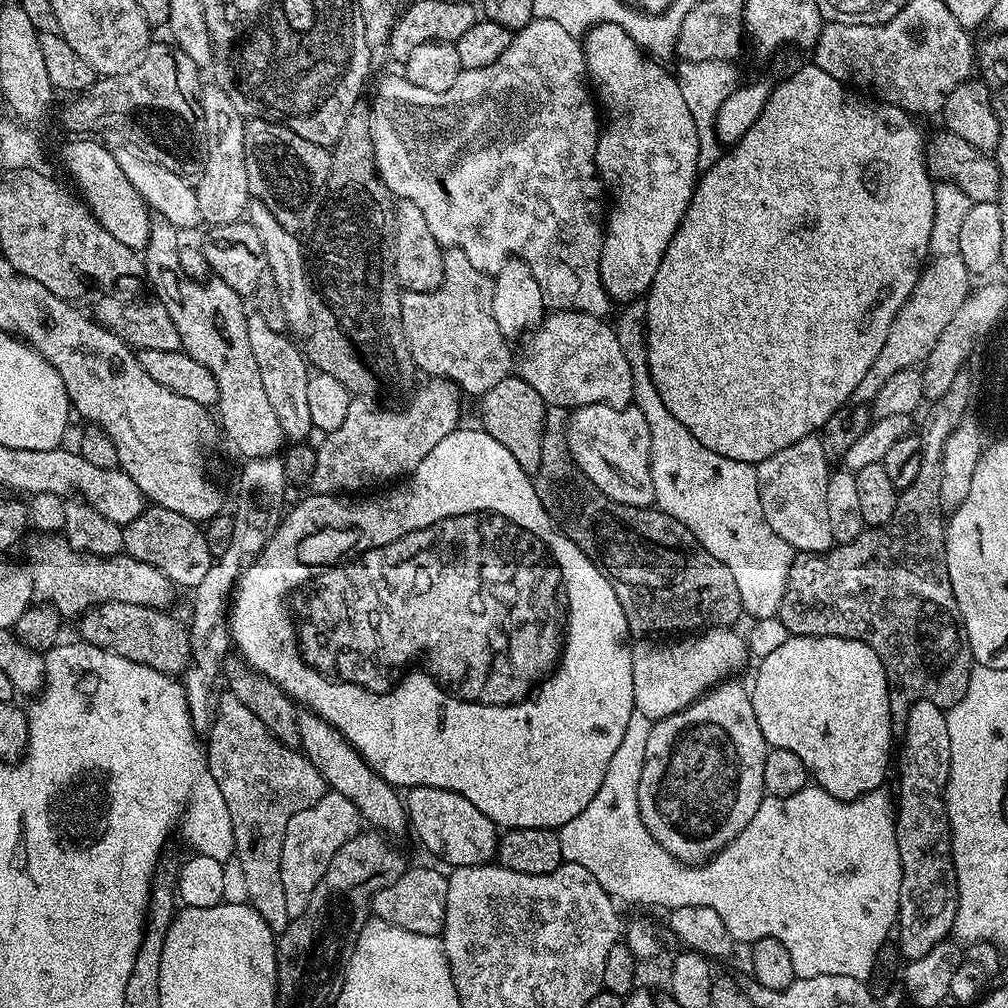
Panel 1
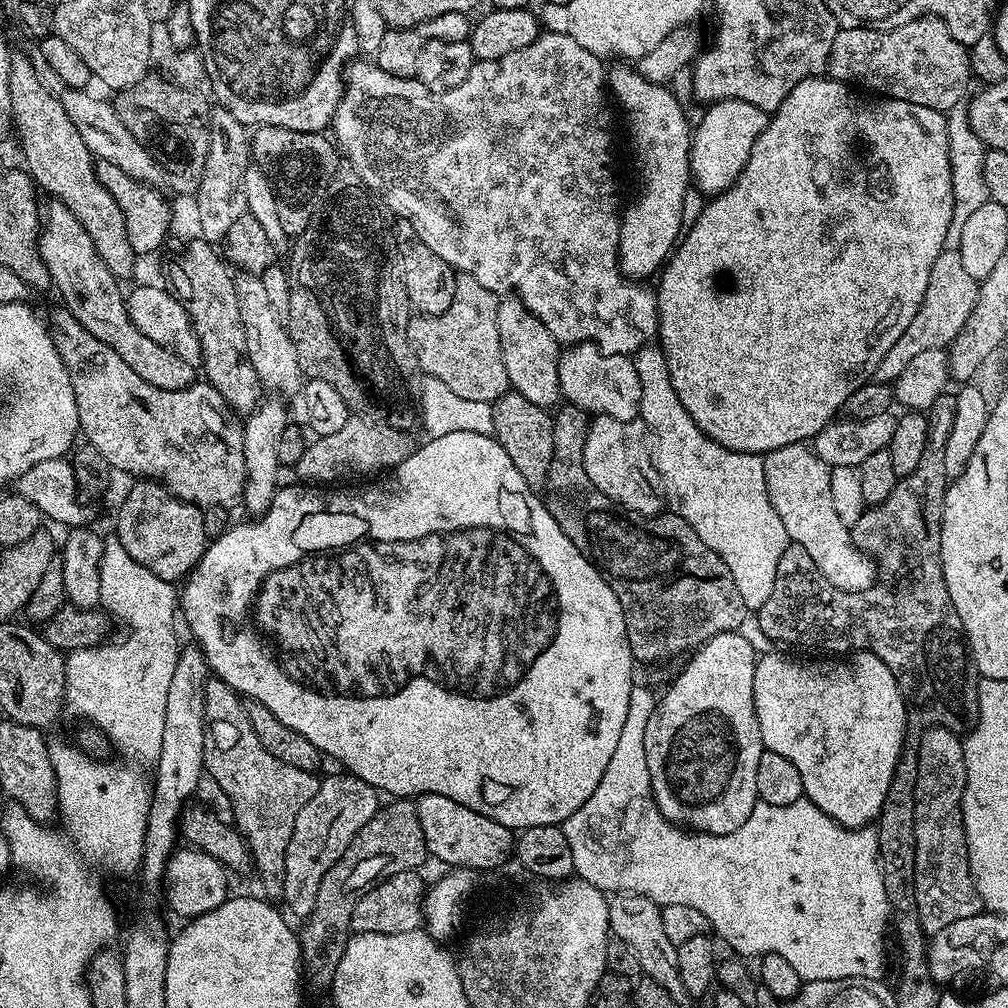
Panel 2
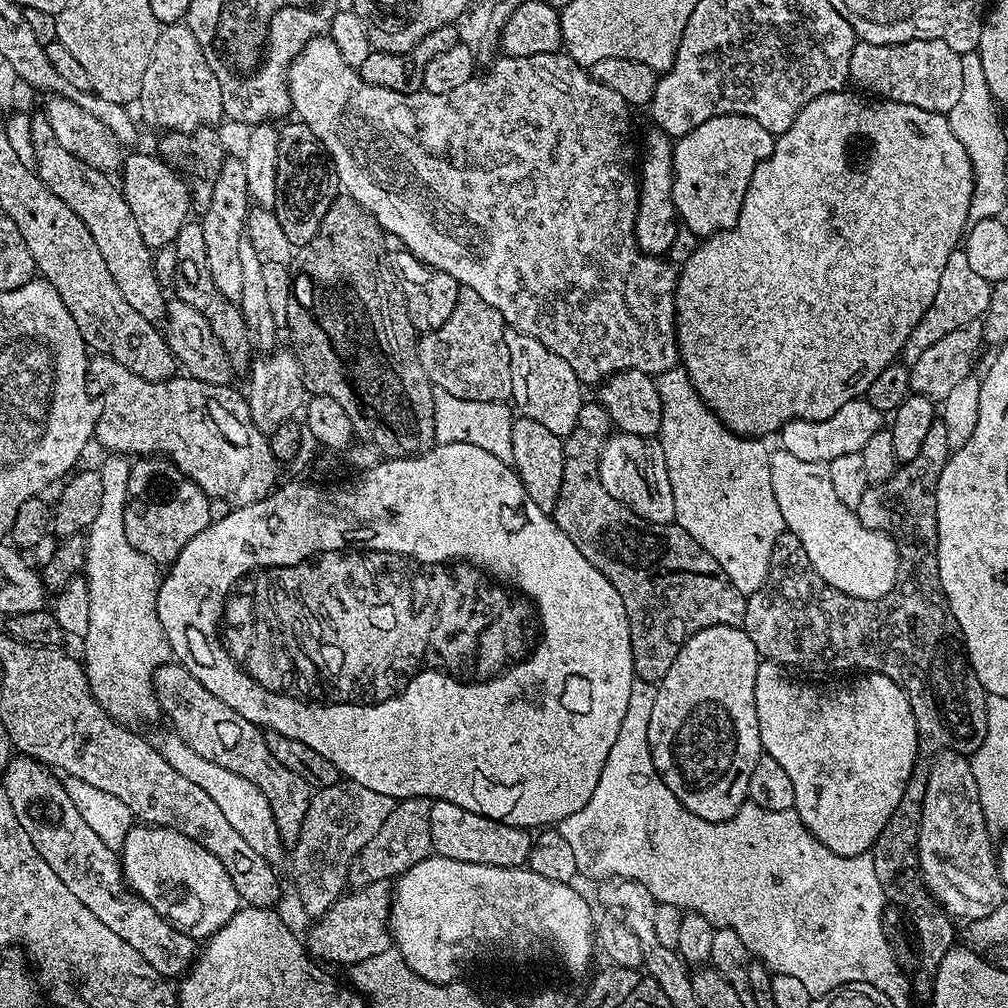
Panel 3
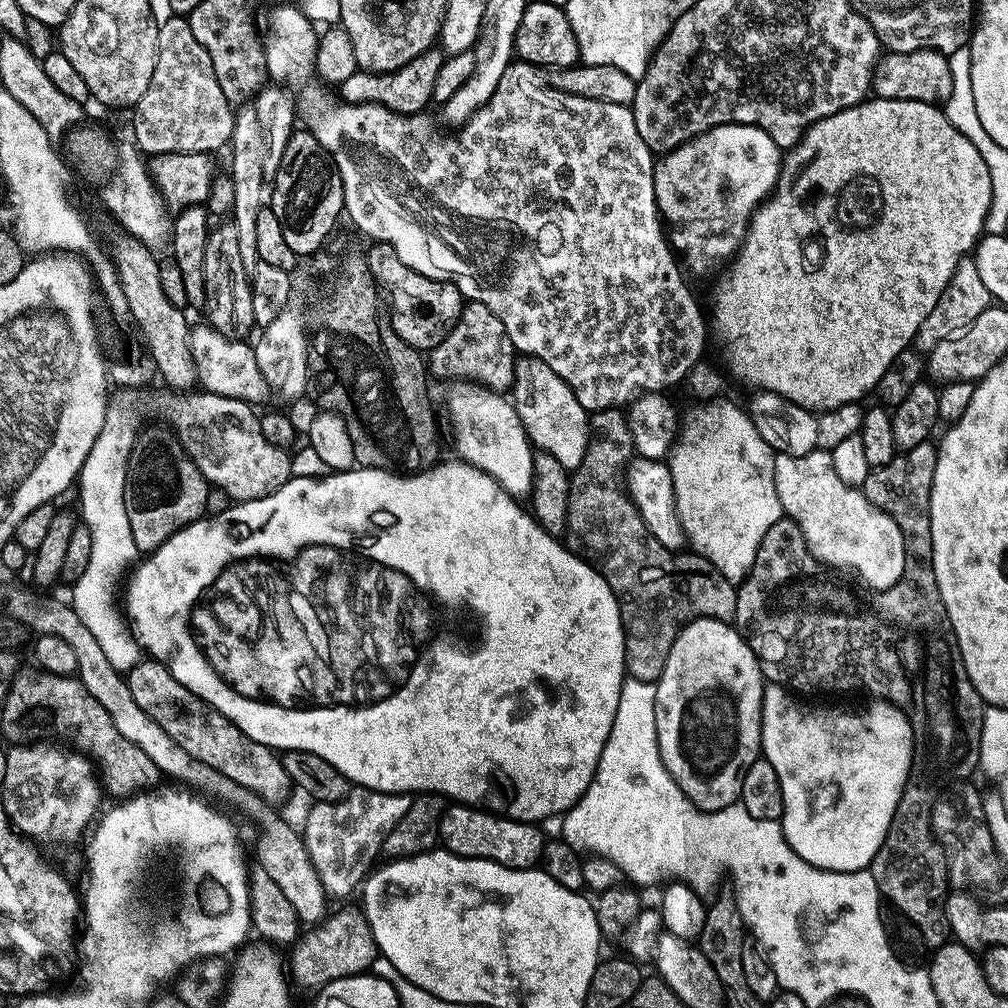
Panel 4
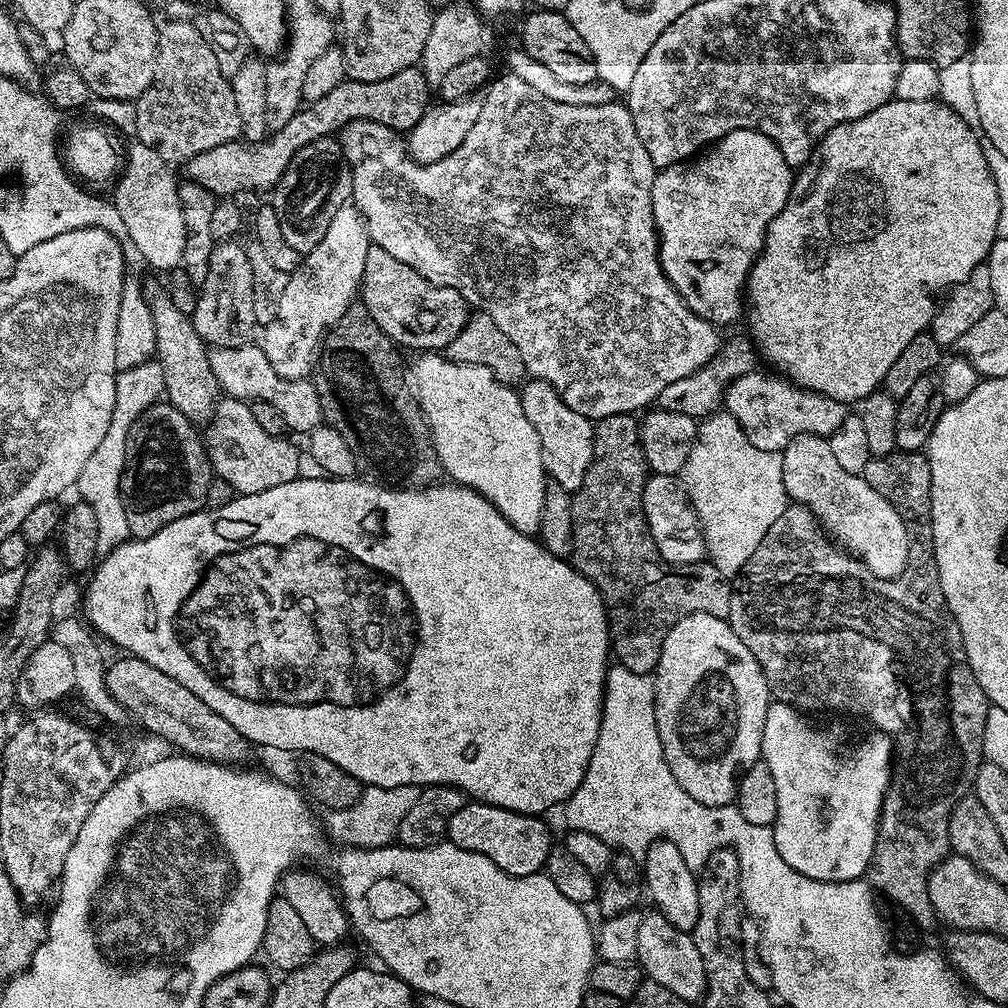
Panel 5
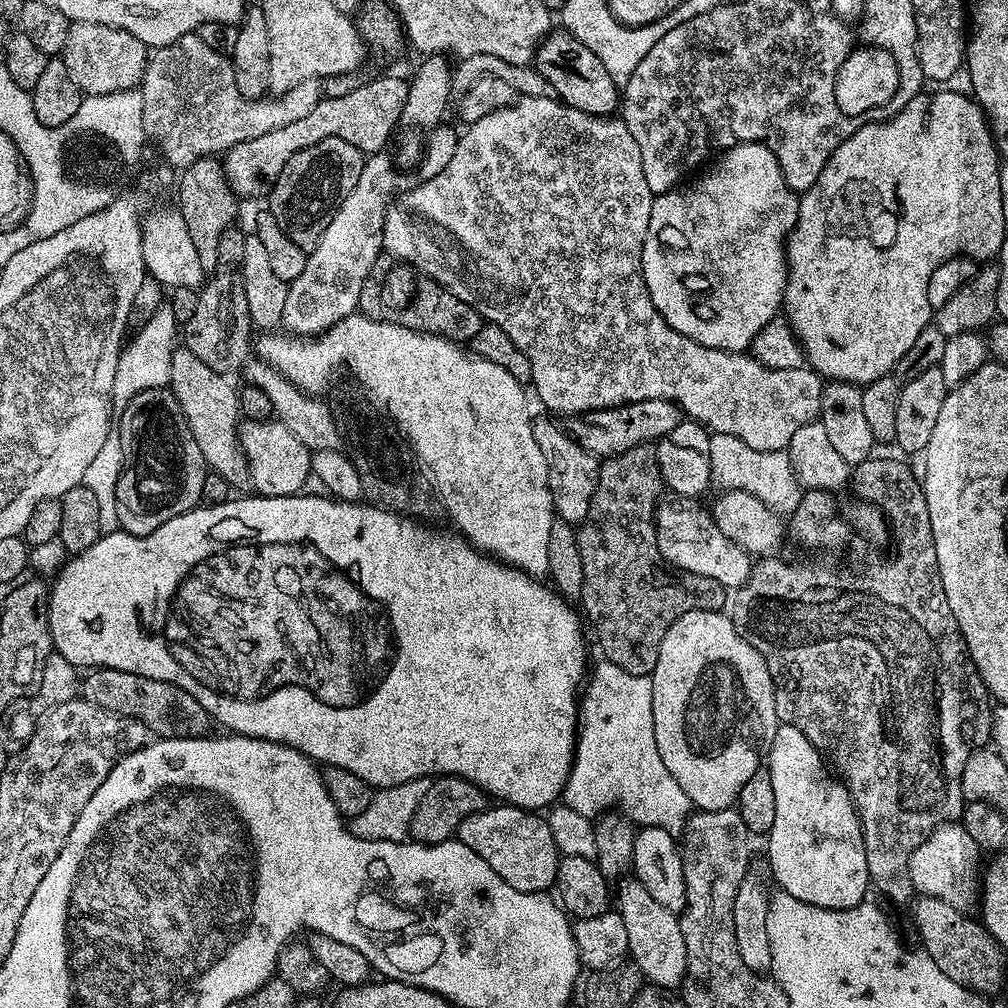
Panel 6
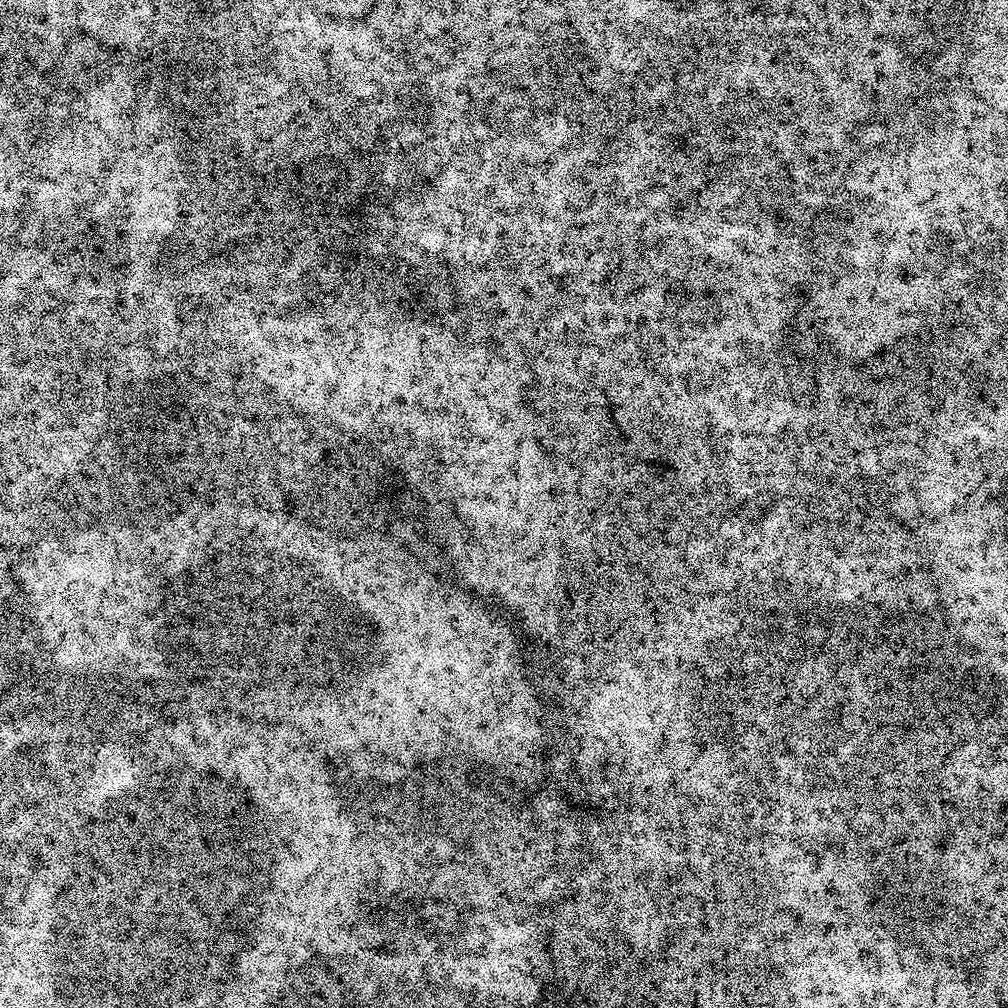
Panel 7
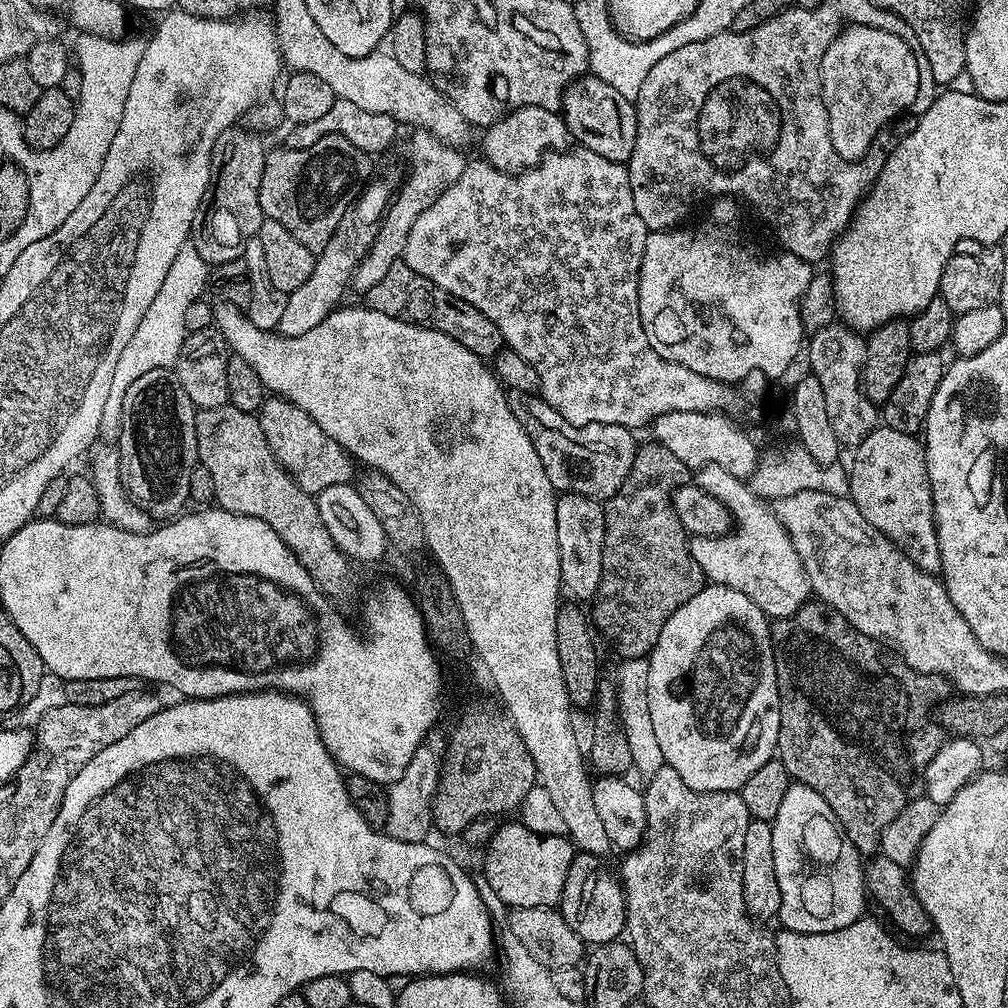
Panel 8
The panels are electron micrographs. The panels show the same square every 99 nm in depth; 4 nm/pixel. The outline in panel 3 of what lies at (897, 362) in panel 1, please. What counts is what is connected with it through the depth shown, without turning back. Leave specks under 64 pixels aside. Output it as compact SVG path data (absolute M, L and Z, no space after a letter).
M962 250L952 252L942 269L942 279L938 282L934 302L930 302L926 314L922 314L918 326L914 326L914 330L910 330L910 338L906 338L902 353L903 363L911 366L918 362L918 357L926 349L938 342L938 338L946 338L946 334L966 326L972 320L980 320L990 306L992 289L993 285L970 266L970 261Z

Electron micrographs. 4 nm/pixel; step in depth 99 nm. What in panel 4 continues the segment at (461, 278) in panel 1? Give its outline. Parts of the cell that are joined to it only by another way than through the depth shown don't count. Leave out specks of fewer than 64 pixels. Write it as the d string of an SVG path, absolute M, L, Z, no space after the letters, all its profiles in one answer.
M480 300L465 303L450 334L446 334L446 338L442 338L442 342L438 342L438 346L427 353L426 364L435 379L437 376L440 380L464 380L460 382L501 394L511 389L516 369L516 360L510 351L498 314L494 314L494 310L487 308Z

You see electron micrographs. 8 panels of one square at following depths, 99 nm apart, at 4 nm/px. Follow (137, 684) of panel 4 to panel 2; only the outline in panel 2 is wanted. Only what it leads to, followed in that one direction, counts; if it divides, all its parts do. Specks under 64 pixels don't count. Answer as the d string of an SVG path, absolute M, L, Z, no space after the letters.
M210 678L204 687L204 770L228 795L232 803L235 827L248 843L252 855L252 868L260 875L263 895L276 902L284 894L286 874L286 846L290 846L290 834L294 834L294 818L302 806L318 794L321 777L314 772L298 770L287 762L278 762L258 742L254 726L246 714L241 697L226 682Z

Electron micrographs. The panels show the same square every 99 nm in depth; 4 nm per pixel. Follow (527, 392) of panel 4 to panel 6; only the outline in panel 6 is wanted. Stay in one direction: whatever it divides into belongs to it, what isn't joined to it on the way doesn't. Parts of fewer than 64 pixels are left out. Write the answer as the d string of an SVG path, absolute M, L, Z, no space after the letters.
M536 418L532 421L534 442L538 442L538 450L542 450L542 458L546 458L548 485L555 515L570 525L579 526L583 524L590 510L590 502L598 486L601 461L579 440L569 435L561 425L560 428L552 420Z

